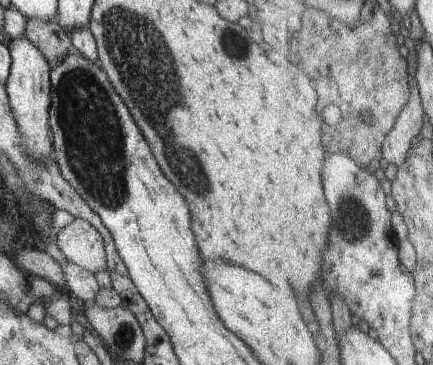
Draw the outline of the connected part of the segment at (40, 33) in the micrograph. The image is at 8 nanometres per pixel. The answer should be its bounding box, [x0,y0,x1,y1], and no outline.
[25,18,74,67]

